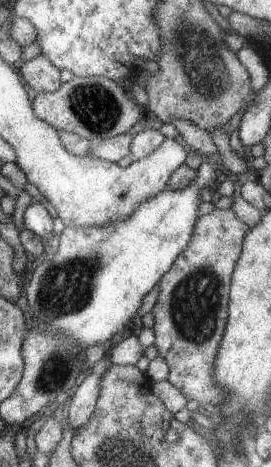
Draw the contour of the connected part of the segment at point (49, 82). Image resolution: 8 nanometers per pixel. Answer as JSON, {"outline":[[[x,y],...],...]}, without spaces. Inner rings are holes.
{"outline":[[[43,54],[17,66],[24,80],[36,91],[54,92],[60,88],[60,69],[54,66]]]}

